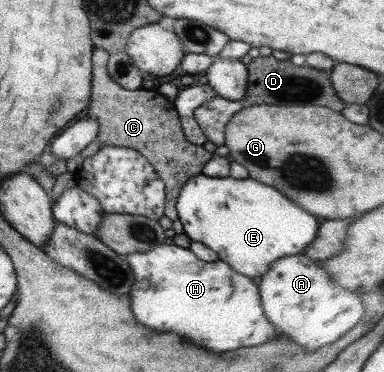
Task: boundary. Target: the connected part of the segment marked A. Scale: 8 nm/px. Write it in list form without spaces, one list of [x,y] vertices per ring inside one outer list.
[[[301,254],[287,256],[269,265],[258,285],[265,318],[282,336],[298,344],[303,352],[313,352],[335,342],[363,316],[363,306],[357,293],[335,284],[323,269],[321,261]]]

